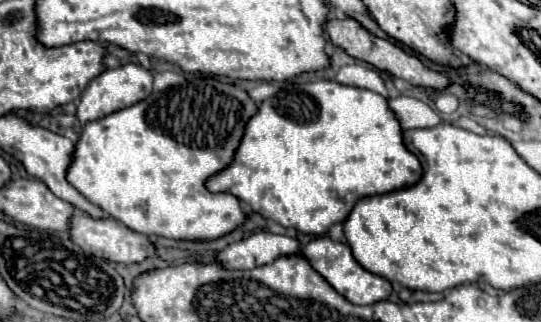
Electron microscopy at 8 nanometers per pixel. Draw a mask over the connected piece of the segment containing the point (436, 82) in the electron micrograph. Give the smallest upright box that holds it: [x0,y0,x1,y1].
[325,18,449,90]

